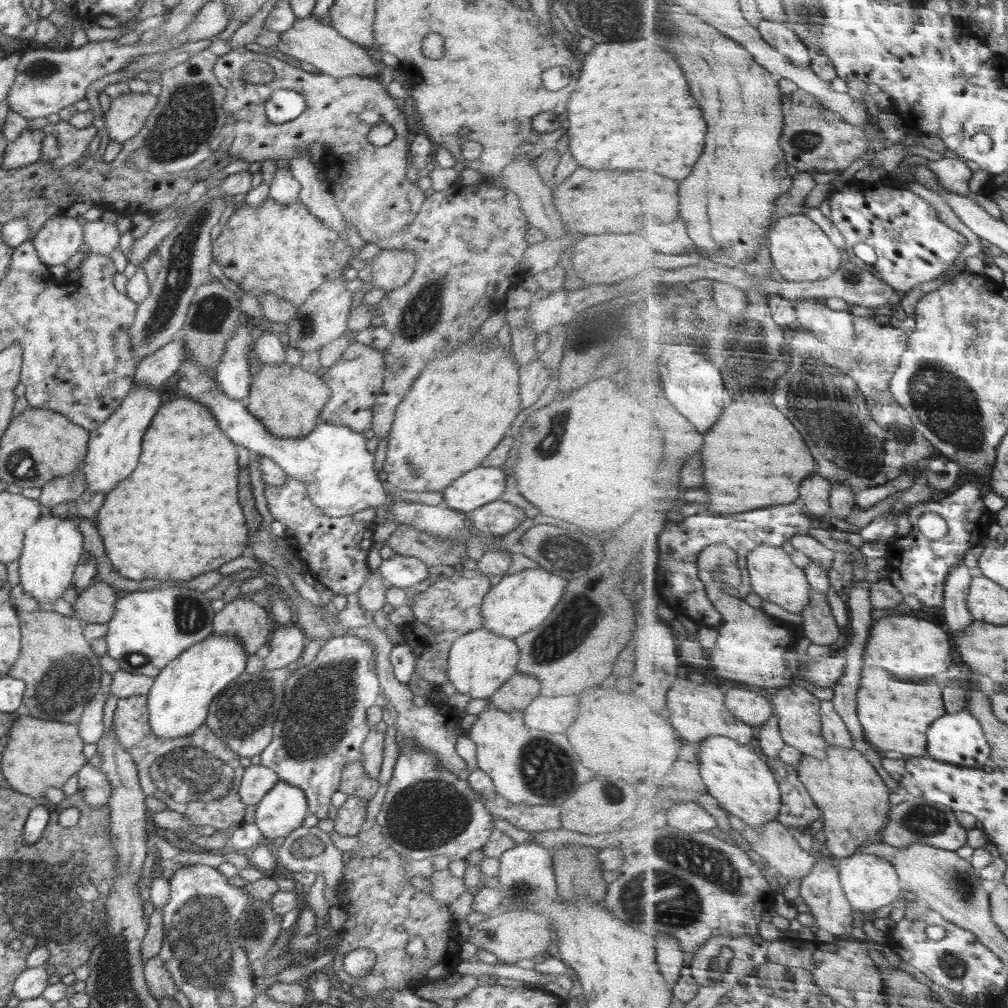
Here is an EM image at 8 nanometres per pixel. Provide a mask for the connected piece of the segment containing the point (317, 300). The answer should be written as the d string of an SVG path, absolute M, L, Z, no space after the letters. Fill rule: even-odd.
M342 276L334 282L322 284L306 302L298 306L296 316L287 325L289 348L300 350L302 355L307 355L340 338L348 330L347 318L352 308L352 295L346 290L344 280L346 279Z

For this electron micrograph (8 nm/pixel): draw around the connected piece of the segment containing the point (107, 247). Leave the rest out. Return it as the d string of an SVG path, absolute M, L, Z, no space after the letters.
M101 218L95 221L87 221L83 226L83 239L88 244L90 253L110 257L114 248L119 246L120 235L116 224L110 224Z

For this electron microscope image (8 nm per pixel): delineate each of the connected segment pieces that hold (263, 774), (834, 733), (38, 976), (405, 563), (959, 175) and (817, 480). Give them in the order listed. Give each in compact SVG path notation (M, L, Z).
M251 765L245 768L239 787L239 798L244 805L258 805L266 794L280 782L276 772L265 765Z
M823 701L822 712L823 732L832 746L855 747L855 740L844 717L836 710L835 702Z
M47 966L28 967L17 976L13 984L13 994L20 1000L41 997L53 979L55 979L55 975Z
M394 553L389 559L382 559L378 571L387 580L389 587L409 590L428 578L427 568L427 564L417 558Z
M947 155L936 162L930 162L930 168L939 176L943 187L966 196L973 196L970 180L974 178L974 170L954 155Z
M814 474L802 482L800 501L816 518L823 519L832 511L831 494L834 483L825 476Z

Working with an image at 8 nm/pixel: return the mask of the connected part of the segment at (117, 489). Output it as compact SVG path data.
M178 398L178 400L163 403L156 415L152 417L152 422L146 429L144 438L142 438L142 454L140 454L136 470L126 480L122 480L120 484L116 484L108 492L106 502L102 504L102 508L98 509L98 514L95 516L95 520L97 520L96 527L103 541L105 554L109 558L113 569L123 575L124 578L130 578L130 580L190 581L199 574L218 571L225 562L242 557L243 551L248 547L249 532L247 526L244 526L245 520L244 516L242 516L242 508L240 508L238 496L236 496L238 472L241 471L238 470L238 464L236 464L238 448L238 445L234 444L222 432L218 421L202 404L188 398Z

